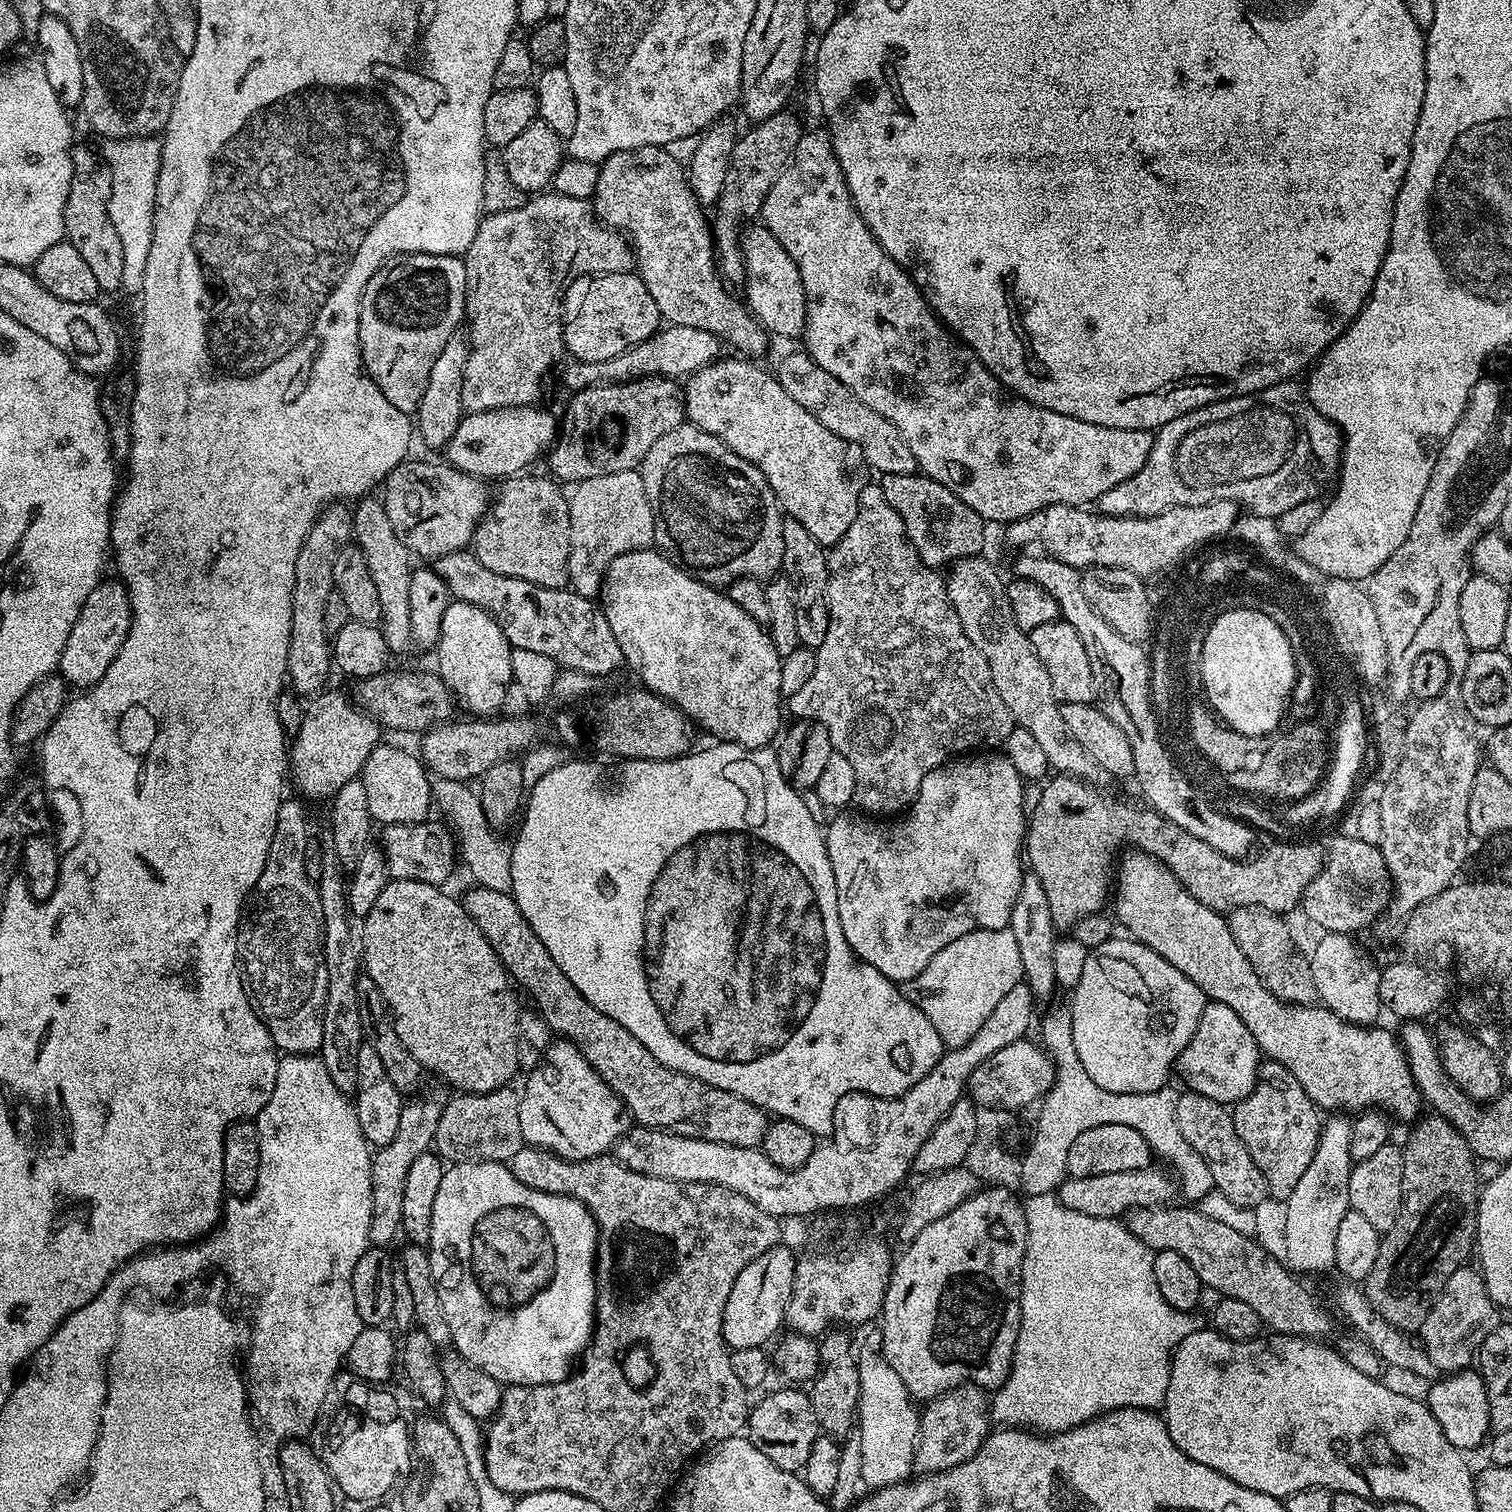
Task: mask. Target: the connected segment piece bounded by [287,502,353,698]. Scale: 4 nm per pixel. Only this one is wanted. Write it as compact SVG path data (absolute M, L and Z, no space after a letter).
M333 502L317 516L294 566L292 613L290 614L290 646L288 647L288 675L291 691L300 698L311 698L323 691L328 671L333 671L330 634L326 630L326 598L334 591L334 566L338 554L353 539L353 513L343 503Z

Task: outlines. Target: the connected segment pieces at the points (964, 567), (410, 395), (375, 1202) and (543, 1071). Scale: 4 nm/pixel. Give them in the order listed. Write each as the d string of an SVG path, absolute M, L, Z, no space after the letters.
M983 555L967 556L956 561L946 572L948 600L954 606L954 614L958 614L958 622L962 622L962 630L966 630L966 638L982 650L982 658L986 658L986 666L990 666L990 678L994 678L994 686L998 694L1002 694L1002 702L1006 702L1013 721L1030 730L1030 735L1040 743L1049 769L1056 774L1100 782L1106 773L1066 730L1060 704L1050 686L1050 674L1046 674L1046 666L1038 662L1038 654L1034 654L1028 633L1014 622L1006 580L996 573L990 561L984 559Z
M405 252L403 256L393 256L392 259L384 261L380 268L370 278L370 282L364 287L364 292L360 295L360 321L358 330L360 331L360 353L364 359L364 370L368 376L386 394L386 402L390 406L398 406L398 410L409 414L415 413L418 402L422 402L422 393L426 390L426 382L430 378L430 370L434 370L434 358L442 354L442 346L450 342L452 336L457 335L459 326L465 319L464 299L466 298L466 266L459 256L443 256L442 254L426 254L425 252Z
M420 1096L417 1100L409 1099L402 1110L402 1118L398 1118L398 1130L393 1140L379 1149L372 1158L370 1174L370 1234L369 1245L377 1248L388 1248L391 1240L401 1235L402 1229L402 1194L406 1191L406 1174L410 1165L418 1159L418 1154L429 1151L433 1147L438 1122L442 1116L445 1101L436 1096Z
M563 1038L553 1039L552 1044L546 1050L546 1054L542 1058L542 1062L538 1067L531 1069L527 1073L528 1081L524 1084L524 1090L519 1093L520 1095L520 1111L519 1121L522 1124L522 1138L525 1145L533 1148L545 1148L548 1152L555 1152L557 1156L563 1156L566 1160L595 1160L603 1157L605 1154L611 1153L615 1149L616 1143L618 1143L623 1137L624 1133L628 1131L630 1127L630 1113L627 1108L624 1107L624 1101L620 1100L616 1096L615 1090L608 1085L608 1083L600 1077L592 1066L590 1066L583 1052L572 1043L571 1040L565 1040Z

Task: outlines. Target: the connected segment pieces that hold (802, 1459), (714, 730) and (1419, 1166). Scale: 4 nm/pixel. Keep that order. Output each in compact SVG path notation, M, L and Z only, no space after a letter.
M796 1386L784 1387L788 1388L780 1388L751 1405L746 1436L774 1466L799 1473L806 1466L806 1458L810 1458L810 1450L814 1450L814 1442L821 1436L822 1429L814 1414L811 1395Z
M656 550L627 552L614 558L614 562L608 568L608 573L604 575L604 586L600 590L598 600L606 614L606 622L610 622L610 630L614 630L614 638L618 638L618 646L622 646L625 665L629 669L632 667L640 675L639 683L649 692L664 697L677 708L682 709L693 725L700 727L701 724L710 735L716 736L712 738L717 741L737 744L743 748L769 747L782 732L782 724L780 728L782 695L779 686L782 679L782 670L780 669L782 657L778 654L778 650L774 650L774 642L768 637L767 627L754 622L754 618L750 618L750 614L746 614L746 610L742 610L742 606L734 606L734 602L730 602L730 598L719 587L695 580L689 572L684 571L679 563L673 562L667 555L664 556L659 556Z
M1428 1114L1417 1119L1411 1125L1412 1133L1408 1141L1403 1141L1404 1165L1402 1166L1402 1206L1394 1226L1383 1233L1378 1250L1378 1258L1374 1261L1374 1270L1362 1281L1362 1291L1368 1301L1382 1314L1390 1326L1399 1332L1419 1333L1426 1322L1426 1314L1430 1314L1430 1306L1442 1294L1442 1286L1446 1286L1446 1278L1454 1274L1454 1270L1465 1267L1469 1263L1476 1243L1476 1207L1480 1204L1481 1181L1476 1181L1477 1157L1472 1155L1470 1146L1462 1134L1442 1116Z

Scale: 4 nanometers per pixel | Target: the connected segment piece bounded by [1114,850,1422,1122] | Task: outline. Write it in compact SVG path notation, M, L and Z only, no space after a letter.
M1139 850L1129 853L1129 856L1119 857L1118 867L1114 872L1115 923L1119 927L1121 924L1128 928L1127 935L1131 939L1140 941L1162 958L1166 958L1170 966L1182 970L1182 974L1186 974L1186 978L1190 978L1190 982L1194 982L1194 986L1198 986L1198 990L1202 990L1209 1001L1230 1006L1230 1010L1234 1010L1234 1014L1238 1014L1238 1018L1246 1022L1246 1030L1254 1034L1254 1042L1258 1042L1261 1053L1267 1059L1286 1066L1286 1070L1290 1070L1290 1074L1298 1078L1298 1086L1306 1090L1317 1108L1332 1108L1328 1110L1336 1114L1359 1114L1376 1109L1389 1117L1397 1116L1400 1120L1408 1120L1407 1122L1415 1121L1421 1115L1420 1091L1410 1074L1408 1059L1395 1031L1387 1032L1381 1026L1351 1024L1323 1006L1286 1004L1270 994L1270 990L1266 990L1261 984L1254 966L1250 966L1246 954L1238 950L1238 942L1234 942L1234 934L1230 934L1227 919L1221 913L1210 910L1210 906L1202 906L1202 902L1198 902L1194 894L1187 892L1178 882L1178 878L1174 878L1169 868L1161 864L1155 856L1148 856Z

